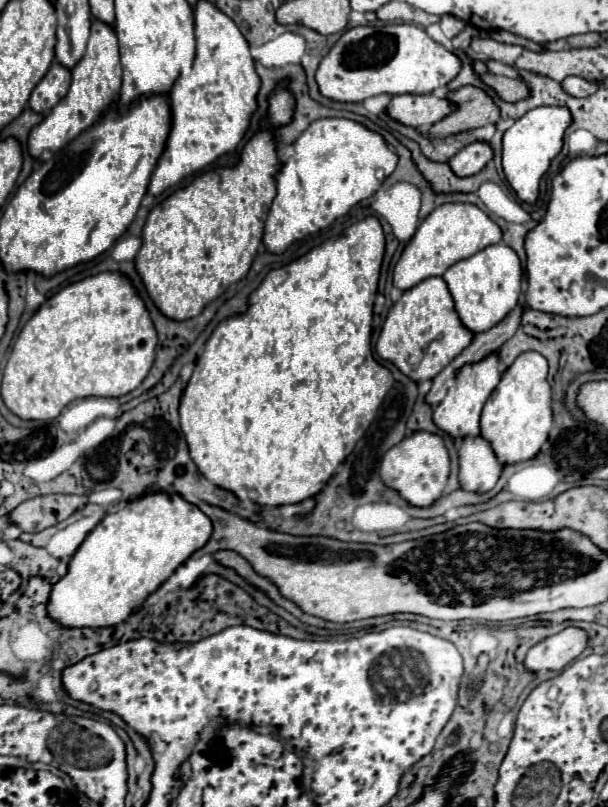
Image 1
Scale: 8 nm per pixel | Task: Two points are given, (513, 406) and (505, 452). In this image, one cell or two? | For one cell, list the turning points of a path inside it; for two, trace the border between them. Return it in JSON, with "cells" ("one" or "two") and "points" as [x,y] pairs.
{"cells":"one","points":[[517,427]]}

